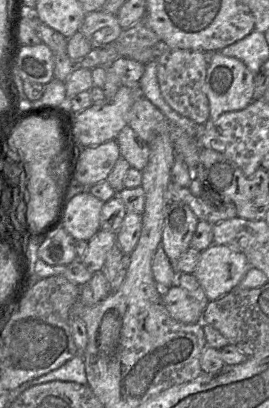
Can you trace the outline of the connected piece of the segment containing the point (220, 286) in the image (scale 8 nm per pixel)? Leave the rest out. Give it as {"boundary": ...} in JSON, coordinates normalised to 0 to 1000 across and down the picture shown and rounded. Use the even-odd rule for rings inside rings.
{"boundary":[[[784,600],[747,618],[717,674],[777,738],[796,738],[874,708],[933,657],[907,618],[836,600]]]}

